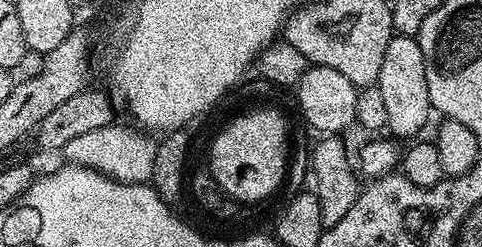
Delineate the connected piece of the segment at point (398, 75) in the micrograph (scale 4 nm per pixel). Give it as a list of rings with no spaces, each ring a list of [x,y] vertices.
[[[402,35],[392,36],[389,47],[385,47],[385,59],[381,63],[381,75],[377,82],[377,88],[385,99],[385,108],[389,111],[387,129],[395,132],[396,138],[411,137],[419,133],[427,125],[427,116],[432,116],[431,100],[429,99],[429,87],[425,83],[425,55],[421,55],[421,47],[415,37],[404,37]]]

